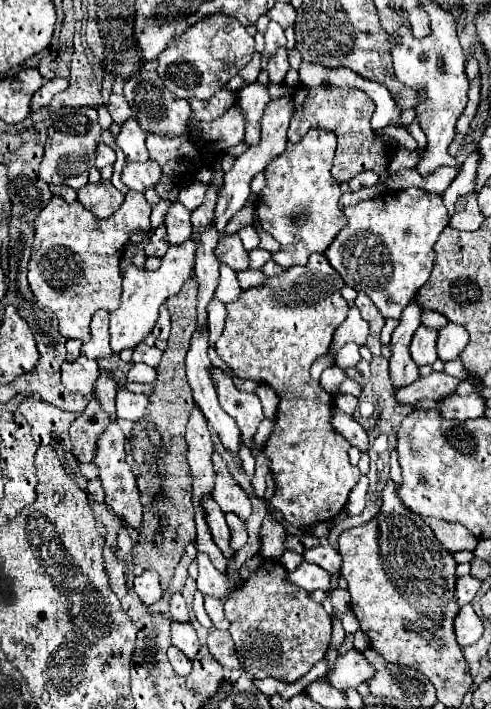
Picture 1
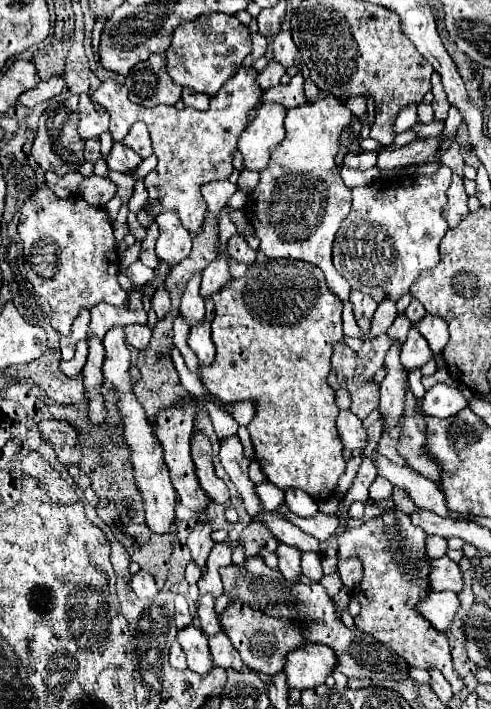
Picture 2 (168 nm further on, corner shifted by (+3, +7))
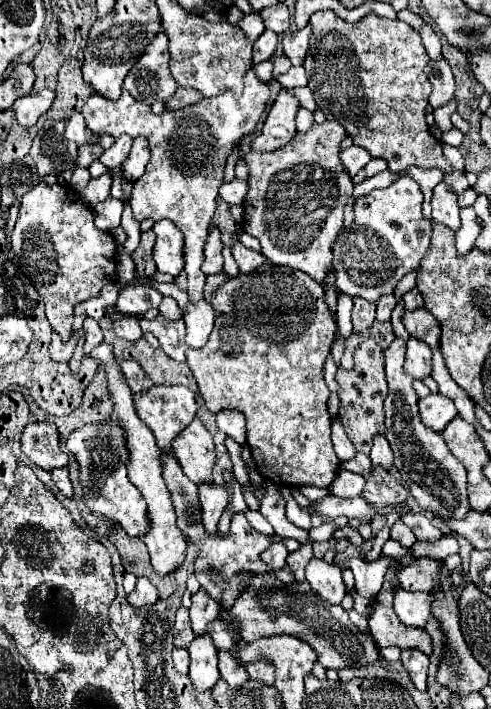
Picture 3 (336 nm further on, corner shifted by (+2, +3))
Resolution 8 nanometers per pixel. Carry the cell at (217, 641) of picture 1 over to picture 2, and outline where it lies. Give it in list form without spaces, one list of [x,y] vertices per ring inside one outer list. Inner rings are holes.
[[[223,631],[217,633],[217,635],[213,635],[213,637],[209,637],[209,649],[211,649],[211,657],[213,657],[215,665],[219,665],[223,669],[233,667],[237,671],[245,669],[241,657],[237,653],[237,649],[231,645],[229,637]]]

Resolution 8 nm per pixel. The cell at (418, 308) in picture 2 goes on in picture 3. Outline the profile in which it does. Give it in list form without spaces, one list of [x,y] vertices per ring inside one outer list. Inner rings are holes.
[[[416,287],[410,289],[410,291],[404,295],[404,303],[406,303],[406,309],[418,309],[418,307],[422,307],[422,305],[424,305],[422,293],[420,293]]]

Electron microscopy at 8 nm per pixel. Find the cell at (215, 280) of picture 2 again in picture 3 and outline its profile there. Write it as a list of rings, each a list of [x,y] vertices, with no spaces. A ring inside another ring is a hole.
[[[216,225],[210,227],[210,233],[206,237],[206,243],[204,243],[204,263],[202,263],[202,271],[206,275],[214,275],[214,273],[220,273],[222,271],[222,233]]]

